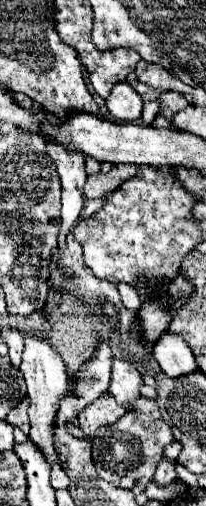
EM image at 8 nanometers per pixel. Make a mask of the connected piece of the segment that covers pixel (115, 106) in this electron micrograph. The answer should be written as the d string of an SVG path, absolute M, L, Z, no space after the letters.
M117 83L111 91L111 97L107 103L107 109L111 111L111 115L119 121L137 121L141 119L141 111L143 111L143 99L141 95L129 85L129 83Z

